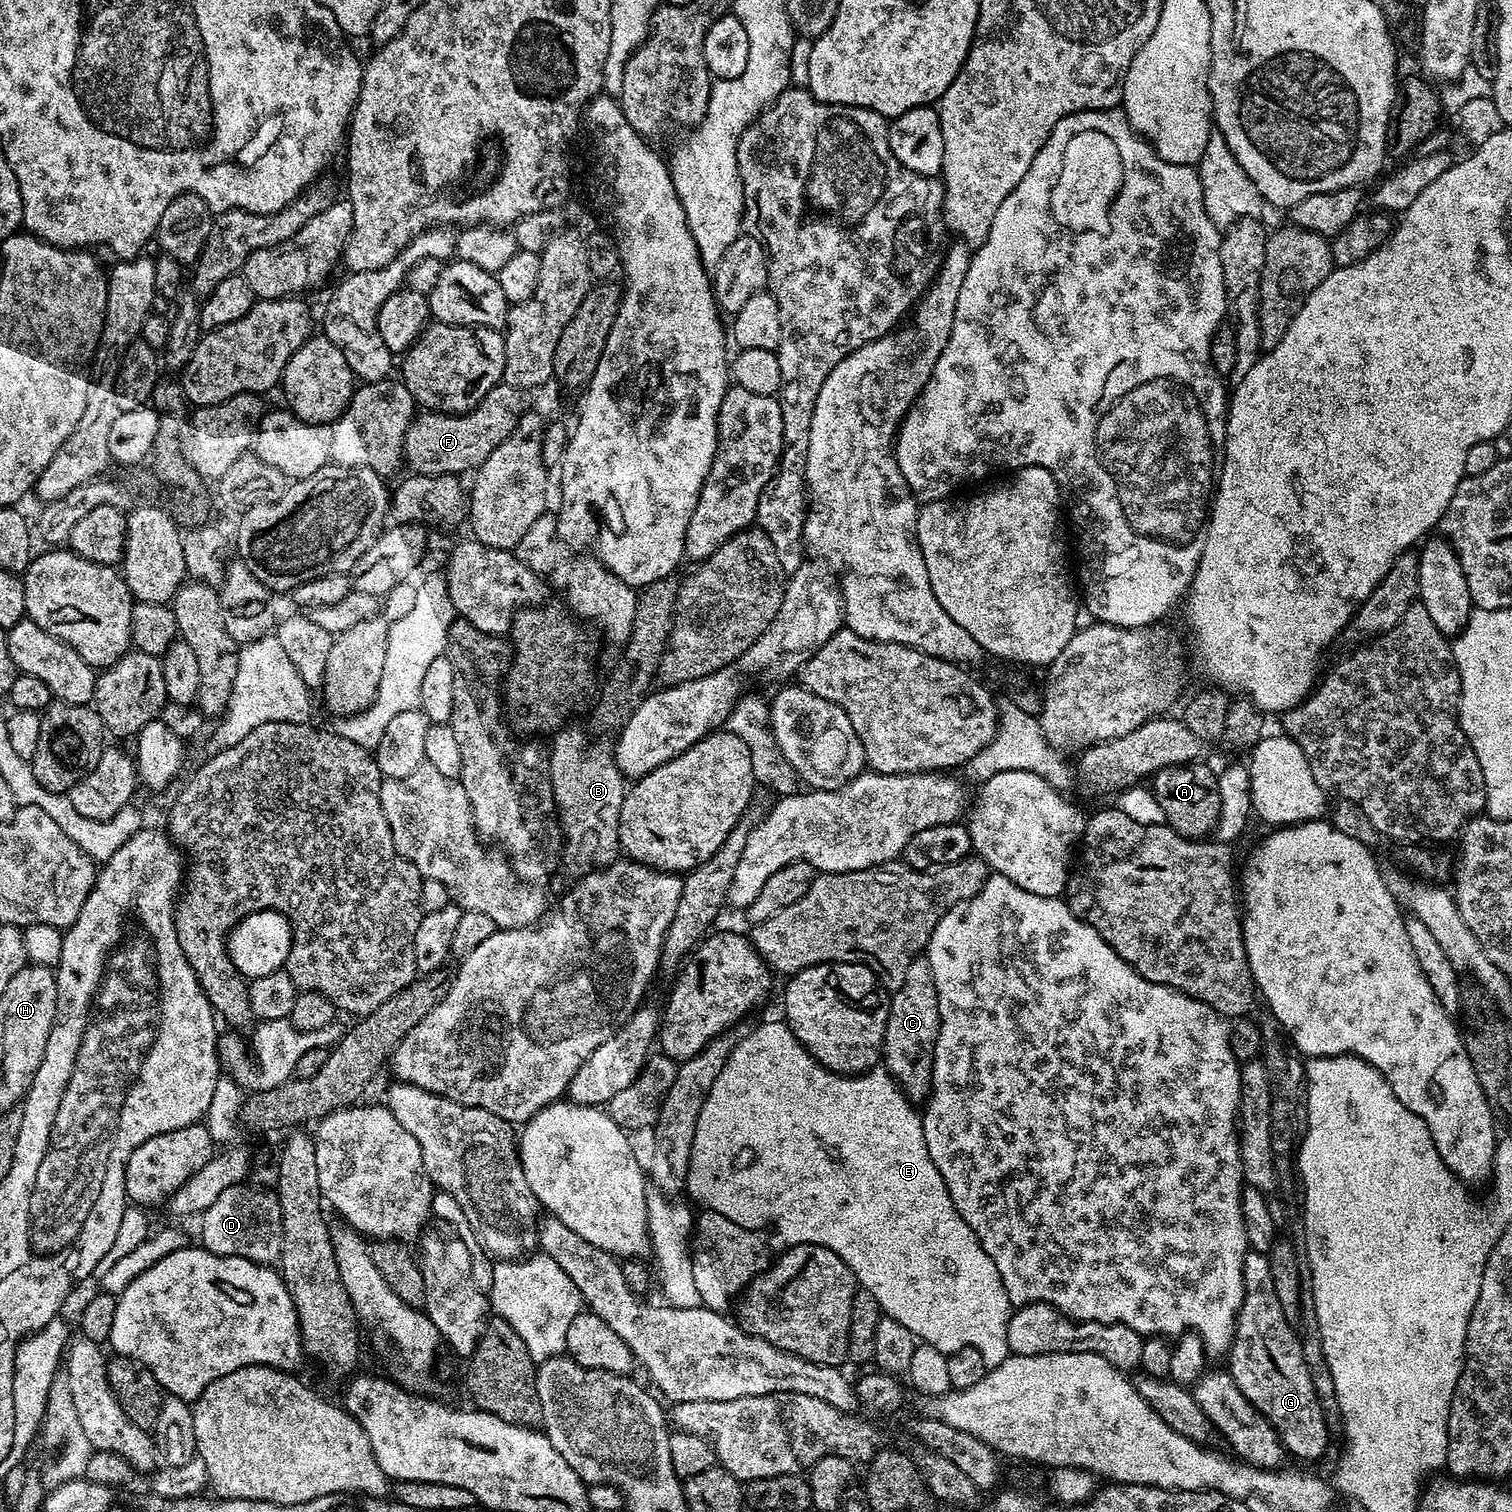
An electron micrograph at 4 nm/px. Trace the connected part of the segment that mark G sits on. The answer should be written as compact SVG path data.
M1248 1251L1244 1256L1244 1301L1226 1368L1238 1390L1271 1422L1285 1449L1300 1460L1316 1460L1327 1450L1330 1433L1300 1341L1297 1329L1282 1310L1282 1302L1278 1302L1267 1255Z

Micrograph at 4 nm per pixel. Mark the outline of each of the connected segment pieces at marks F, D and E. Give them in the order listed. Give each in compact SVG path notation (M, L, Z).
M503 382L496 384L478 406L468 412L433 412L424 410L413 419L406 430L403 463L409 464L418 476L456 476L460 472L471 473L480 467L490 450L498 446L514 430L526 405L517 389Z
M248 1183L231 1184L229 1188L222 1190L222 1194L218 1194L218 1198L214 1198L214 1202L208 1208L204 1209L200 1216L202 1219L200 1224L202 1240L200 1242L208 1252L213 1252L219 1256L237 1256L238 1258L246 1258L255 1264L272 1266L279 1261L282 1250L282 1210L280 1203L271 1187L259 1188L256 1184Z
M783 1019L766 1021L761 1028L754 1029L737 1044L726 1066L722 1066L722 1074L718 1074L718 1082L714 1082L702 1106L702 1114L698 1114L686 1192L687 1195L690 1194L694 1199L700 1200L701 1209L717 1212L751 1231L767 1234L773 1245L781 1244L779 1246L781 1249L793 1248L795 1244L817 1244L834 1250L834 1254L838 1254L838 1258L842 1258L842 1262L846 1262L848 1269L856 1276L857 1285L863 1291L874 1294L883 1315L902 1322L902 1326L906 1326L923 1343L936 1347L940 1352L947 1354L963 1348L972 1348L978 1354L982 1354L982 1358L990 1366L1001 1364L1010 1354L1006 1330L1014 1306L1009 1302L1006 1290L1002 1286L998 1266L990 1262L990 1254L982 1250L982 1242L978 1242L974 1230L970 1230L962 1214L958 1214L950 1198L950 1190L942 1174L938 1174L938 1166L934 1166L930 1150L926 1150L921 1113L917 1105L904 1095L887 1068L877 1066L854 1076L831 1072L810 1055L804 1045L798 1042L798 1038L794 1038L794 1034Z

